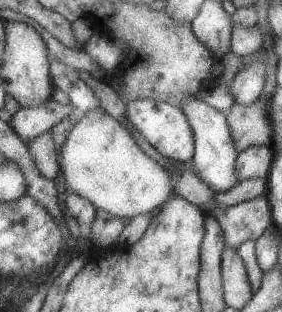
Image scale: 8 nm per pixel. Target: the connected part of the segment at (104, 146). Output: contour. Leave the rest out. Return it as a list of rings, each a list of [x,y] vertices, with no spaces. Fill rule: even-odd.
[[[100,108],[80,115],[73,125],[59,149],[59,167],[66,191],[77,193],[90,200],[96,209],[121,218],[150,213],[174,188],[169,171],[154,161],[115,118]]]

